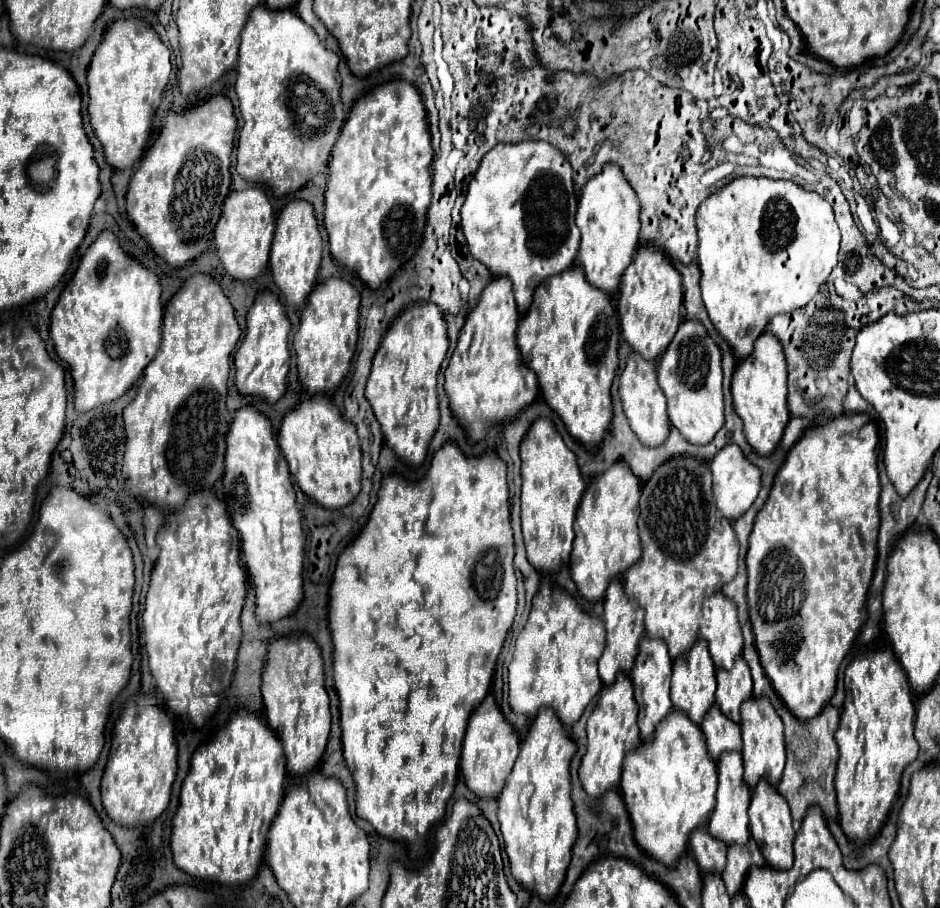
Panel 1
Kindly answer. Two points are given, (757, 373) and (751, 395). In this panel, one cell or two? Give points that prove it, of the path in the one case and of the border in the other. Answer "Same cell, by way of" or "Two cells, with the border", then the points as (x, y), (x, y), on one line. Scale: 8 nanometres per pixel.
Same cell, by way of (758, 384)

